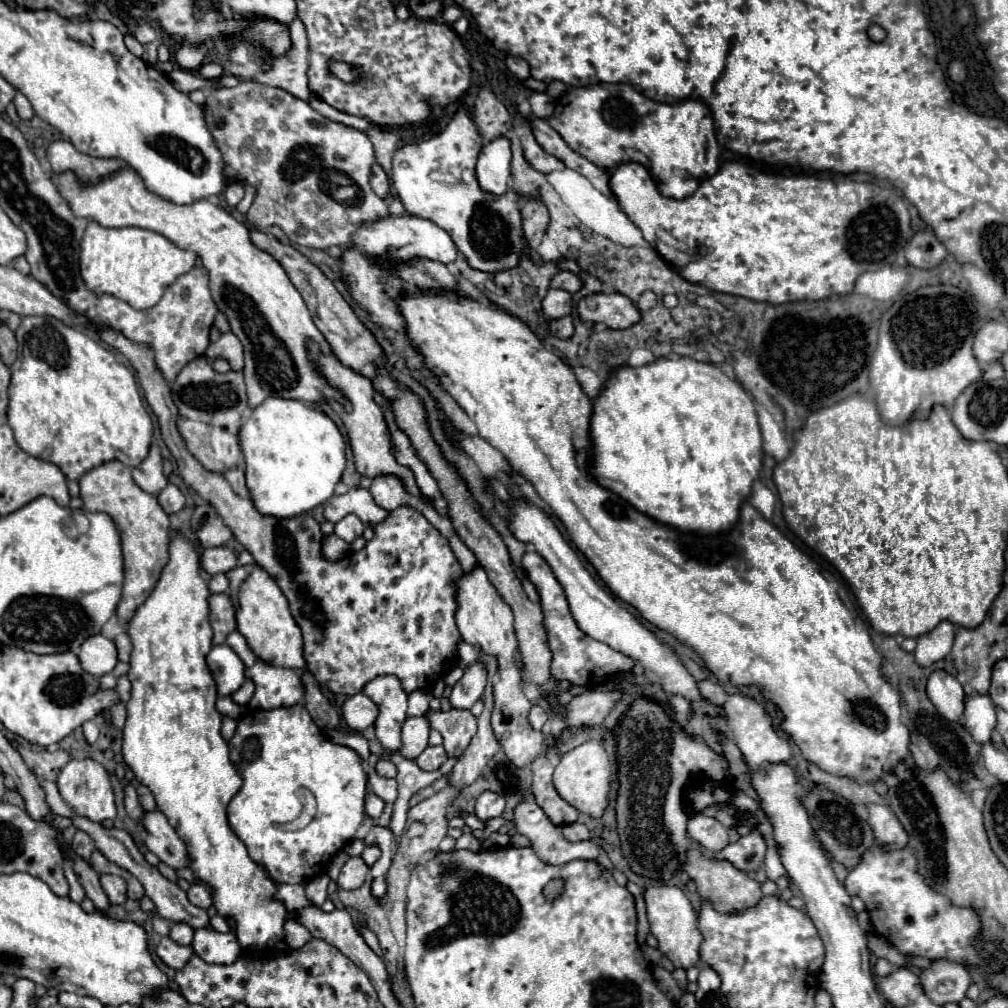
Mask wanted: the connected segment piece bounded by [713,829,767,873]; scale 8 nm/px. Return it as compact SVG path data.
M753 829L737 843L731 843L725 849L713 853L713 859L725 859L733 863L733 867L745 873L757 873L763 867L765 853L767 853L767 843L763 835L757 829Z

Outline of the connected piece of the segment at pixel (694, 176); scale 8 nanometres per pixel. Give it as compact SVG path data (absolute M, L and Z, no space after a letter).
M617 83L617 85L591 85L591 87L573 87L567 93L567 101L563 113L559 117L551 117L549 123L553 129L563 137L563 141L595 163L601 169L615 171L625 163L641 163L645 165L651 175L657 179L659 191L665 197L685 199L697 191L699 183L713 177L719 167L719 145L715 139L713 117L705 103L701 101L681 101L677 105L657 103L635 91L631 85Z

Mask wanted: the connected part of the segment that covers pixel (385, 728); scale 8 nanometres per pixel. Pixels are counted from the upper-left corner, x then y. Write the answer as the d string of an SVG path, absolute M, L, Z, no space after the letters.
M379 675L371 679L363 693L379 705L379 717L375 721L377 739L387 751L401 747L401 725L407 719L407 693L395 675Z

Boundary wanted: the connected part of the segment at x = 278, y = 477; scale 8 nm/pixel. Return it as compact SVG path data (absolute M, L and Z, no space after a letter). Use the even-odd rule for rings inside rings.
M269 397L259 407L255 407L251 417L239 429L239 445L245 455L245 475L251 499L263 515L295 517L325 503L333 495L333 489L345 469L345 439L339 427L327 413L307 407L303 401L295 399Z

